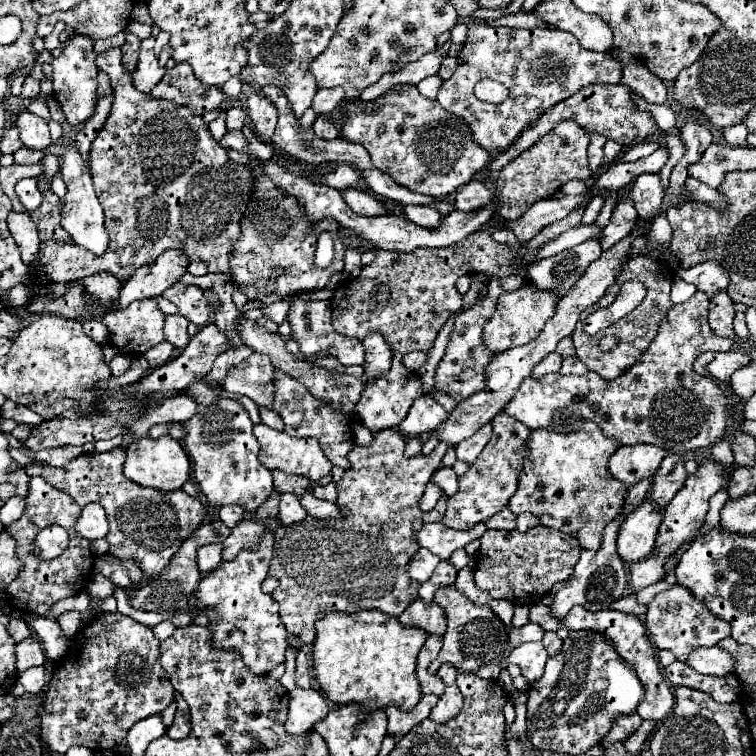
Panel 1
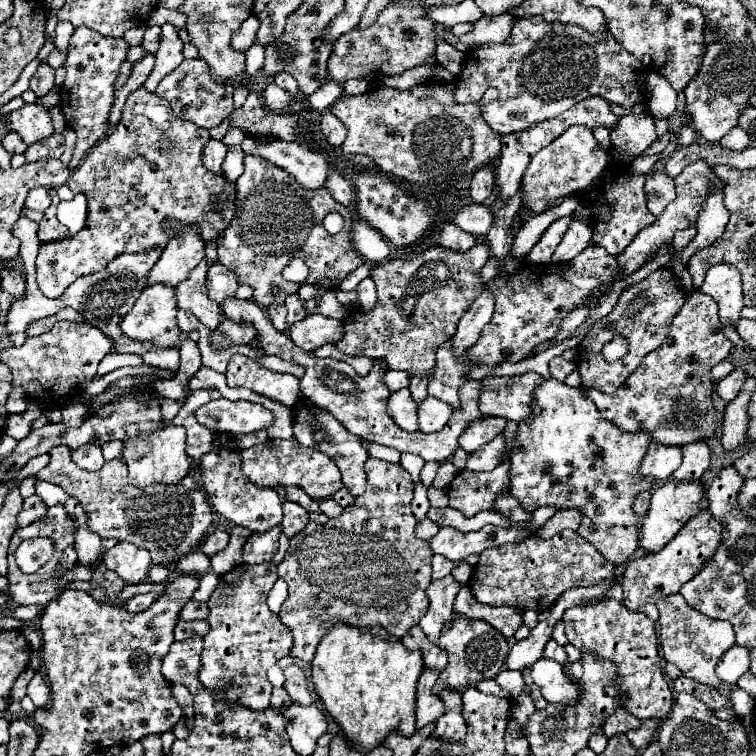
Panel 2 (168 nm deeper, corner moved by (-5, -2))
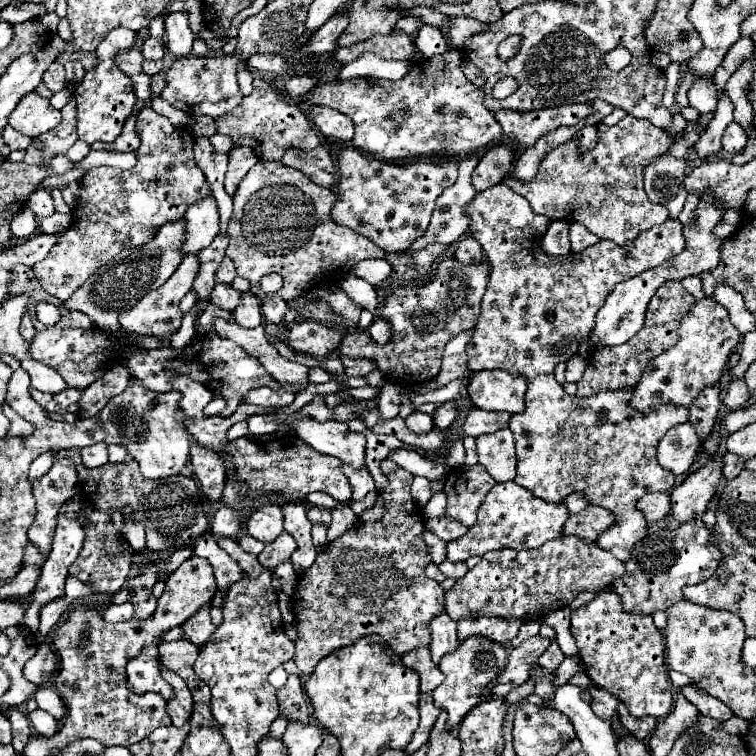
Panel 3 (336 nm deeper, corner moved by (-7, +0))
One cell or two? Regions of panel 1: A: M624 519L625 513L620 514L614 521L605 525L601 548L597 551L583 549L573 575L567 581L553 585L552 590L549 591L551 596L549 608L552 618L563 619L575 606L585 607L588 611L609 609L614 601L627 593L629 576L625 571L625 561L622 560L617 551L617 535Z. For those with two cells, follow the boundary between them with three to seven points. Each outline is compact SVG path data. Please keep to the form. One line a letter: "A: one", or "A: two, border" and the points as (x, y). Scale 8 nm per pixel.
A: one

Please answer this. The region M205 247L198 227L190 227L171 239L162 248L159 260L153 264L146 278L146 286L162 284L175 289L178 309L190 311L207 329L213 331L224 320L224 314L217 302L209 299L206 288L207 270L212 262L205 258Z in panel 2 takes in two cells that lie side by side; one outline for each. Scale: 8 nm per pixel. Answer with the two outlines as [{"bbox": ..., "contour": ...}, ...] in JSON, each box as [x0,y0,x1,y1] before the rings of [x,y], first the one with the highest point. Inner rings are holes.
[{"bbox":[146,227,205,287],"contour":[[[198,227],[183,230],[162,248],[159,260],[149,270],[146,286],[162,284],[177,287],[203,261],[205,247]]]},{"bbox":[175,258,224,331],"contour":[[[204,258],[195,269],[175,287],[178,309],[190,311],[207,329],[213,331],[224,320],[224,314],[217,302],[209,299],[206,288],[207,270],[212,262]]]}]

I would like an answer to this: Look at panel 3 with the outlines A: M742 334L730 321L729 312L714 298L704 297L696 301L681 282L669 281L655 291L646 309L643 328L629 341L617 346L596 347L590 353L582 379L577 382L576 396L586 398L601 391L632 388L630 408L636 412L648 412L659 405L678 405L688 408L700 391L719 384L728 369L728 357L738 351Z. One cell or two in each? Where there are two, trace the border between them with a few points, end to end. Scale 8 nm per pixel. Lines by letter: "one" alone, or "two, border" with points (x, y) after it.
A: two, border (697, 301), (680, 321), (676, 342), (655, 356), (646, 365), (640, 379), (633, 388)

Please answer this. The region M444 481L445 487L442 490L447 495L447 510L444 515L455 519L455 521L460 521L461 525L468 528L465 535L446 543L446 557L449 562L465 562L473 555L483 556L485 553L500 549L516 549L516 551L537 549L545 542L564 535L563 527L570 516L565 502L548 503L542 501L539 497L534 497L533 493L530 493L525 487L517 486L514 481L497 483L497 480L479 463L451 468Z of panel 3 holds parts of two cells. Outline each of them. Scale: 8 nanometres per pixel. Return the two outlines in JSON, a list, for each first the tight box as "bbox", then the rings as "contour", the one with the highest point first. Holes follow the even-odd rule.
[{"bbox":[442,463,497,528],"contour":[[[477,463],[451,468],[444,481],[442,490],[447,495],[444,515],[460,521],[466,528],[473,527],[482,502],[486,500],[489,490],[497,485],[497,480]]]},{"bbox":[446,481,570,562],"contour":[[[514,481],[497,483],[489,490],[486,500],[478,510],[478,519],[467,533],[446,543],[446,557],[449,562],[465,562],[474,556],[483,556],[500,549],[537,549],[545,542],[562,537],[563,527],[570,513],[565,502],[548,503],[534,497],[525,487],[517,486]]]}]

